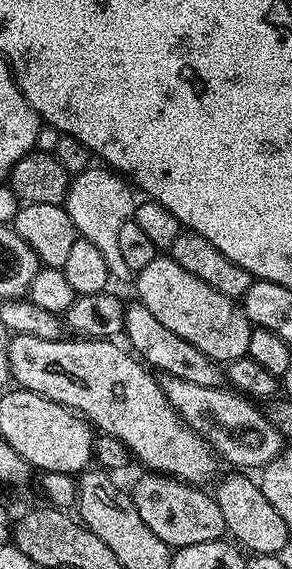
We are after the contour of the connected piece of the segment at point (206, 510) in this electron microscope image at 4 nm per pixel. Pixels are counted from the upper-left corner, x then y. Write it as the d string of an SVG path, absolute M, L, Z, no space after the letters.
M147 471L144 474L144 477L135 486L130 486L129 492L137 507L137 515L141 515L141 519L145 519L145 527L149 527L149 531L153 531L153 535L157 535L157 539L161 539L161 543L170 545L172 550L176 550L181 547L193 547L193 543L217 541L227 533L225 515L221 515L221 507L217 507L214 496L206 488L178 481L176 477L166 477L164 473Z

